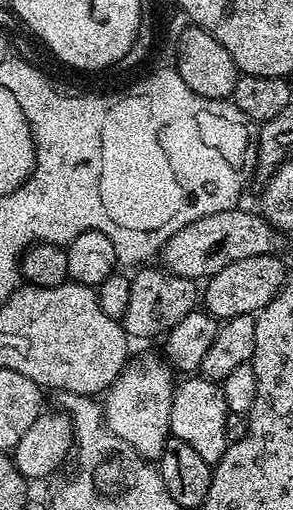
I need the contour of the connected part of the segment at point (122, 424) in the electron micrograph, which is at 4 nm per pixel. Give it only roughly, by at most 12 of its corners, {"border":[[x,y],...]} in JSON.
{"border":[[127,361],[104,394],[104,425],[147,460],[171,437],[176,374]]}

